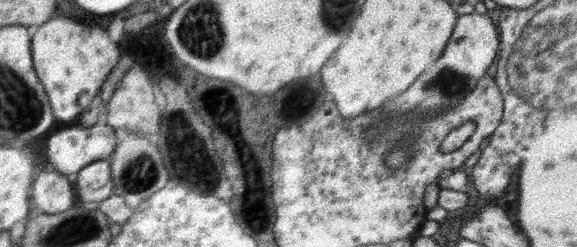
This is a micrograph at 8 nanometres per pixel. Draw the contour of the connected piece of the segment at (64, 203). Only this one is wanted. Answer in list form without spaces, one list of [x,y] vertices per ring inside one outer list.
[[[51,168],[36,176],[31,197],[36,212],[50,215],[70,210],[78,199],[75,183]]]

